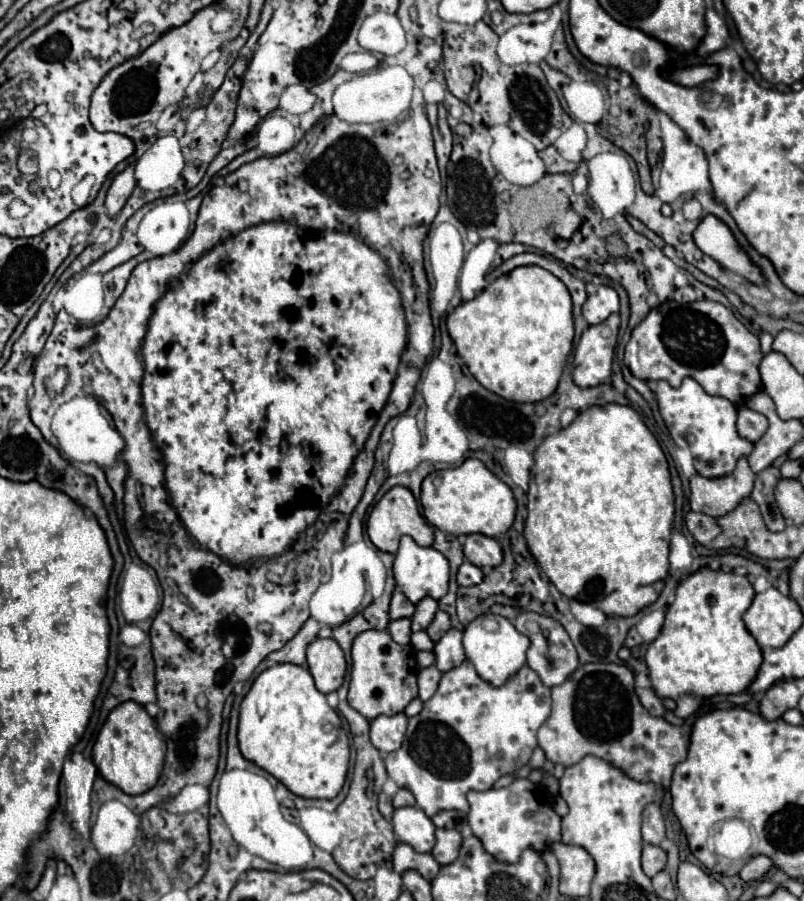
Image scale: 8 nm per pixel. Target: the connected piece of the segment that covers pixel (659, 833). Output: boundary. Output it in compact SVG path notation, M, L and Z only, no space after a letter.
M649 804L645 808L641 834L643 834L643 842L653 844L653 846L659 846L661 840L665 838L665 822L663 822L663 816L661 816L657 804Z

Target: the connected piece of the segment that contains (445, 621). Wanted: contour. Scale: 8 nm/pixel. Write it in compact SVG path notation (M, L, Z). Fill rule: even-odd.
M439 610L437 614L435 614L435 618L433 618L433 622L429 624L429 628L427 628L427 634L431 636L431 640L433 642L437 642L447 630L451 628L451 622L449 622L449 614L447 612L443 612L443 610Z

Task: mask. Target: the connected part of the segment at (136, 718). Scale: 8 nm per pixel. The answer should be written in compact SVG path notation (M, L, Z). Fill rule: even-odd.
M123 702L113 708L95 740L93 762L99 774L127 794L143 794L155 786L165 762L165 742L155 720L141 704Z

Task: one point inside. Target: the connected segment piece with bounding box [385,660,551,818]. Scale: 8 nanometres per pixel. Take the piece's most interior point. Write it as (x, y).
(470, 733)

